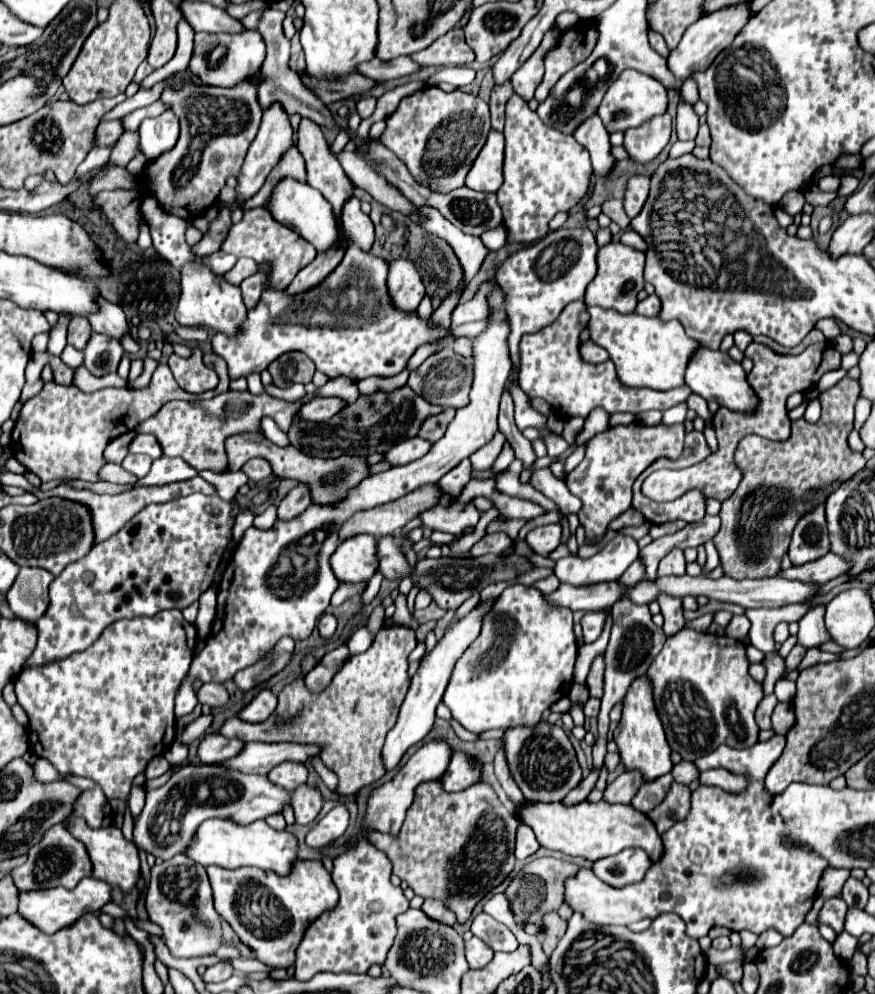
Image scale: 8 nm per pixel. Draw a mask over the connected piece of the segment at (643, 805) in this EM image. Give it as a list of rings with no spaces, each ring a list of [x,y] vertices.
[[[671,773],[661,775],[657,779],[649,781],[649,783],[643,783],[641,789],[637,791],[637,795],[631,799],[631,805],[641,813],[651,811],[653,807],[657,807],[663,801],[663,797],[665,797],[665,793],[667,793],[671,783],[673,783]]]

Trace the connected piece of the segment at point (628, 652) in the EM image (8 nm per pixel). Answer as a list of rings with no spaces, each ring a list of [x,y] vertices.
[[[627,595],[625,599],[619,599],[613,605],[613,629],[611,629],[611,639],[605,651],[605,695],[601,699],[601,711],[597,715],[597,727],[599,727],[599,737],[593,745],[593,765],[601,767],[603,757],[607,755],[607,731],[609,731],[609,711],[613,709],[615,703],[619,703],[625,697],[625,691],[629,689],[629,683],[635,677],[641,677],[647,673],[651,661],[655,655],[661,651],[665,643],[665,633],[661,627],[657,627],[651,621],[651,613],[647,605],[635,605]]]

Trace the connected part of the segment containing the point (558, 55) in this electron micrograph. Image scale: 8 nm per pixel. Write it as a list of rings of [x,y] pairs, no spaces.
[[[585,19],[579,21],[577,27],[571,27],[569,31],[563,31],[557,39],[557,45],[545,56],[545,80],[542,80],[535,91],[534,98],[543,102],[548,96],[553,85],[571,71],[577,63],[587,59],[587,55],[593,51],[597,43],[597,21]]]

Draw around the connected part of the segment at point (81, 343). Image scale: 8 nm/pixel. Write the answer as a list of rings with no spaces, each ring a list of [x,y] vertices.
[[[71,319],[69,323],[69,333],[67,333],[67,343],[73,345],[75,349],[83,349],[91,337],[91,325],[87,319]]]

